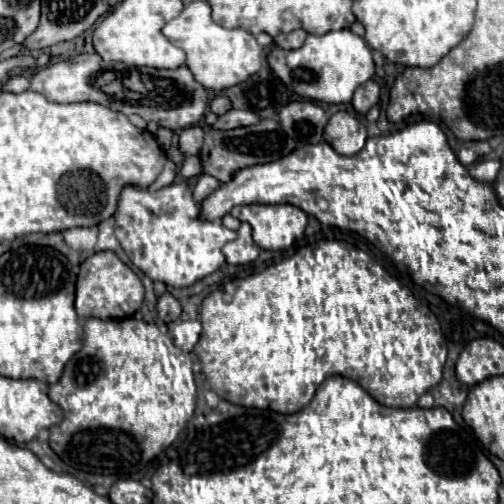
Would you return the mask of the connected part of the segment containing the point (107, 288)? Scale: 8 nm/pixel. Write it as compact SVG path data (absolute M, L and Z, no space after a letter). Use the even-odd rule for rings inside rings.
M99 251L81 263L81 271L77 275L77 297L74 300L79 317L97 317L97 319L131 317L141 307L143 297L145 291L141 279L113 251Z

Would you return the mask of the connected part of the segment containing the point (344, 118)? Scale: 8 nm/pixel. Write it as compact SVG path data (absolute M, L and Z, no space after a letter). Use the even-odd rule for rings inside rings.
M337 111L329 119L323 137L337 153L355 155L367 141L367 129L357 117L349 115L347 111Z

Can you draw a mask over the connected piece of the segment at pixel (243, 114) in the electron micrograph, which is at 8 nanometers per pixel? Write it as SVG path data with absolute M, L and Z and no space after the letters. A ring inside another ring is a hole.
M231 109L225 115L221 115L217 119L217 123L213 125L215 129L237 129L237 127L247 127L247 125L255 125L259 119L259 115L255 115L253 111L241 111L241 109Z

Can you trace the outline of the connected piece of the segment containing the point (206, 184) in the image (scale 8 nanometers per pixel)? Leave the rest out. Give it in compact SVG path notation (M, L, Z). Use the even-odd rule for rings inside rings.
M201 175L199 177L199 181L197 181L197 185L195 185L195 189L193 189L193 197L195 197L195 201L203 201L203 199L207 199L215 189L219 189L219 181L215 179L215 177L211 177L211 175Z

